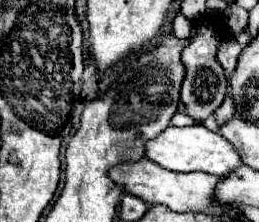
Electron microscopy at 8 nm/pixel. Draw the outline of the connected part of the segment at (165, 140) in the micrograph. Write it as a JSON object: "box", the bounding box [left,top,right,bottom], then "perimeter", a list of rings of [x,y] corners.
{"box":[145,124,243,176],"perimeter":[[[195,124],[185,128],[167,126],[167,130],[163,130],[155,140],[145,142],[145,156],[167,170],[175,170],[175,172],[201,170],[215,176],[225,176],[231,170],[235,170],[239,164],[243,164],[235,148],[219,132],[211,132],[205,126],[195,126]]]}

